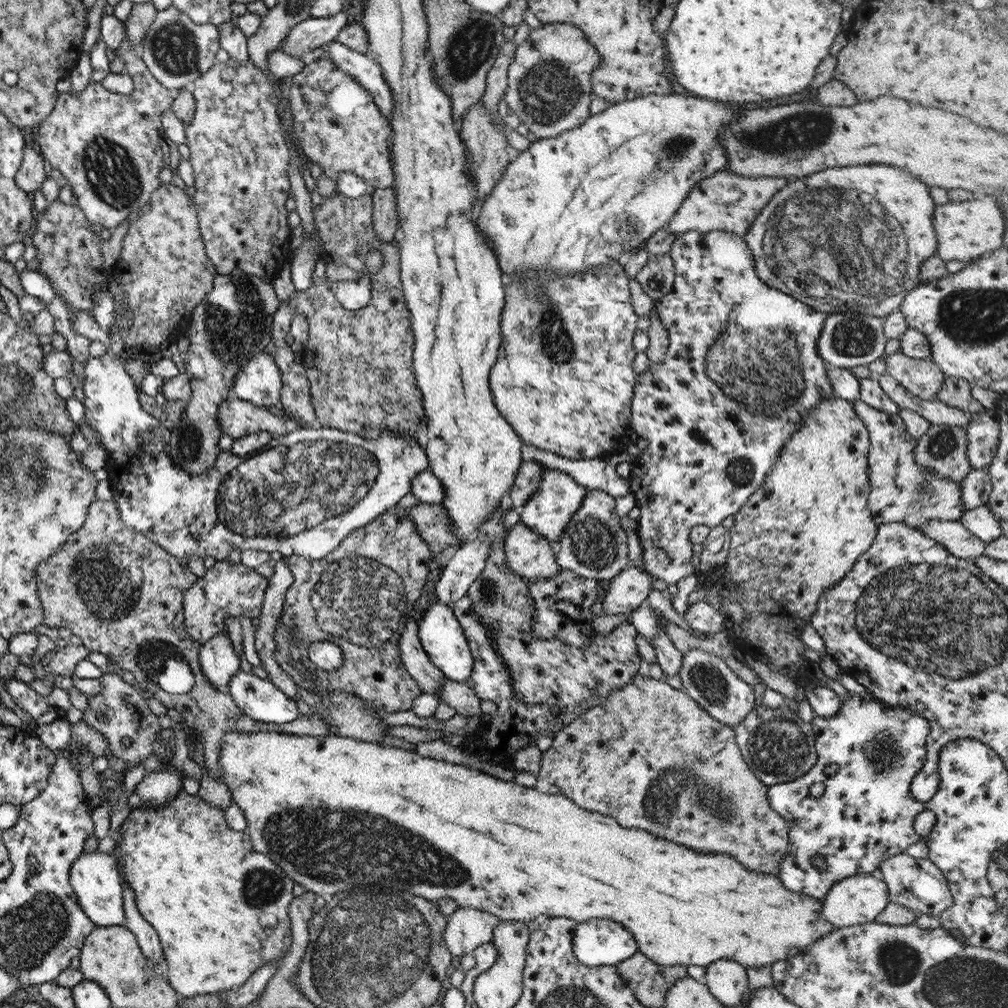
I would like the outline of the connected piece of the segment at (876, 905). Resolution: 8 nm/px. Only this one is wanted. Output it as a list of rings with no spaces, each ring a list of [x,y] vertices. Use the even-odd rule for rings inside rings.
[[[853,875],[833,884],[820,899],[820,918],[837,928],[871,922],[887,906],[888,891],[883,880],[869,875]]]

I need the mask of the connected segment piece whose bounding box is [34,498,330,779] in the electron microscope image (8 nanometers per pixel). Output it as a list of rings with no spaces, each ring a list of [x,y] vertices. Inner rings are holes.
[[[111,498],[110,500],[103,501],[93,501],[88,506],[88,511],[86,512],[85,520],[81,525],[79,530],[76,530],[73,534],[70,534],[67,541],[57,549],[57,552],[37,563],[36,568],[37,575],[34,576],[34,581],[36,582],[36,593],[38,599],[40,600],[42,606],[42,624],[51,628],[59,628],[64,626],[68,628],[72,634],[78,636],[82,640],[82,644],[86,649],[91,652],[100,652],[106,656],[106,660],[112,664],[116,664],[120,669],[129,670],[133,674],[133,680],[137,682],[137,687],[141,688],[143,691],[151,692],[152,697],[156,698],[160,704],[167,706],[167,708],[173,708],[177,710],[182,718],[186,722],[186,726],[190,727],[194,732],[198,732],[201,736],[201,749],[203,749],[203,759],[205,762],[205,771],[215,777],[219,777],[219,751],[221,751],[221,738],[226,732],[285,732],[286,734],[296,734],[297,736],[327,736],[330,734],[330,728],[328,727],[328,722],[324,721],[319,715],[313,715],[307,712],[302,713],[299,717],[291,722],[287,723],[285,726],[276,726],[271,723],[264,723],[259,721],[254,721],[249,718],[234,702],[230,697],[230,694],[223,689],[215,688],[202,673],[199,661],[198,661],[198,648],[200,647],[198,642],[190,639],[183,628],[183,603],[182,598],[184,592],[198,579],[195,574],[191,573],[189,569],[185,566],[181,566],[181,560],[177,557],[165,552],[161,547],[155,545],[152,541],[149,541],[145,536],[131,531],[129,528],[123,528],[123,524],[120,521],[120,516],[118,515],[118,510],[115,501]],[[187,692],[185,696],[175,696],[173,700],[167,696],[169,694],[183,694]]]

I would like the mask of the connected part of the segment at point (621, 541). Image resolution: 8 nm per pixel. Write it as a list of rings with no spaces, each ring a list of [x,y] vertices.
[[[598,488],[586,491],[581,506],[573,513],[559,537],[555,550],[559,568],[604,585],[625,566],[630,565],[627,558],[627,539],[616,515],[614,500],[615,498]]]

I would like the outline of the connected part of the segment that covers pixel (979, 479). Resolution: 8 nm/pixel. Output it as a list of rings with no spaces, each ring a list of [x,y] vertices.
[[[973,468],[959,482],[960,501],[964,510],[971,510],[988,501],[991,483],[986,469]]]

